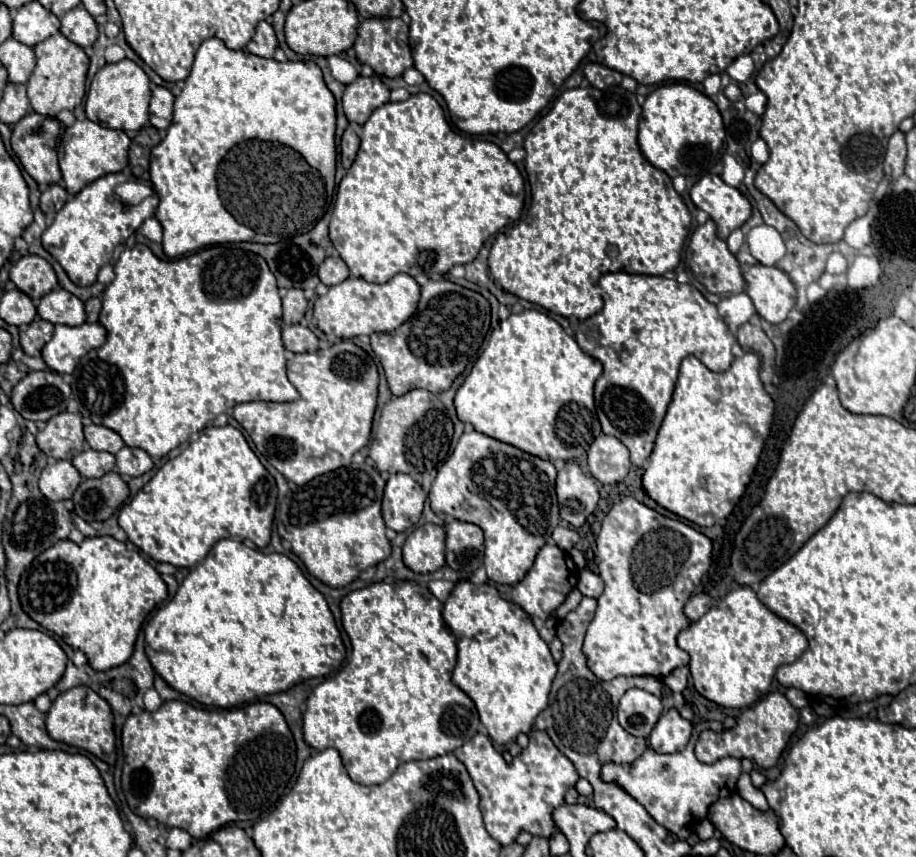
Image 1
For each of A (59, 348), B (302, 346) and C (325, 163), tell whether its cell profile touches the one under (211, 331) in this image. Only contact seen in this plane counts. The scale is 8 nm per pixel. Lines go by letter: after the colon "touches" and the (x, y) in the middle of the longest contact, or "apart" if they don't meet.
A: touches (105, 336)
B: touches (282, 340)
C: touches (198, 250)

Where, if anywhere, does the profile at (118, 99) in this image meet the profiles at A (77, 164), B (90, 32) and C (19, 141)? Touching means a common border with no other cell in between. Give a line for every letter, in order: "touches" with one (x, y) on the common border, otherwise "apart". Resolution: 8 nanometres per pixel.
A: touches (107, 126)
B: apart
C: apart

